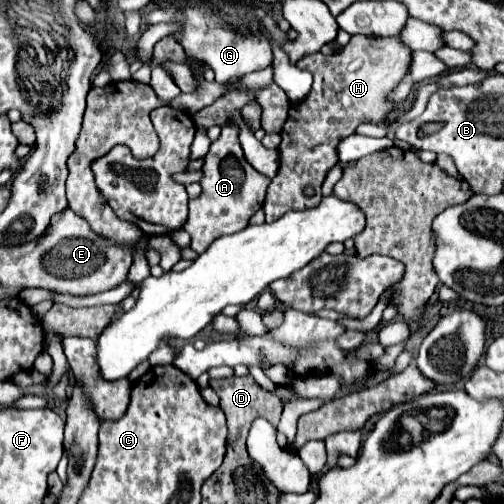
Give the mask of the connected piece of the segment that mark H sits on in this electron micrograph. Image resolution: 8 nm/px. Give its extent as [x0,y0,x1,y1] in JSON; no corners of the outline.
[264,35,410,223]

